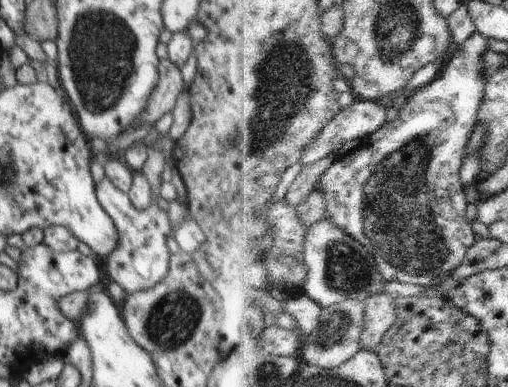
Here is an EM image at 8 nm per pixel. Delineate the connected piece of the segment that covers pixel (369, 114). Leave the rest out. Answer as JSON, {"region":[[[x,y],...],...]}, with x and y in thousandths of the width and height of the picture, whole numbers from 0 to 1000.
{"region":[[[707,256],[677,279],[652,315],[644,318],[632,351],[614,372],[594,408],[598,429],[648,406],[667,390],[679,370],[720,362],[762,320],[762,264]]]}

